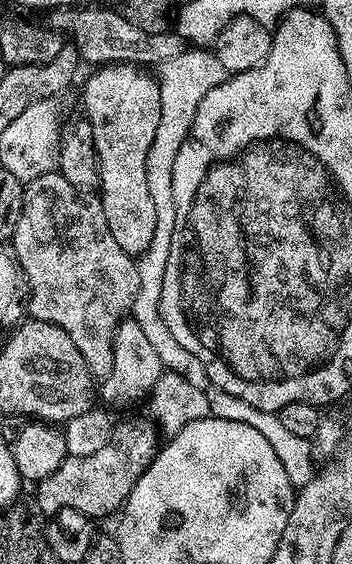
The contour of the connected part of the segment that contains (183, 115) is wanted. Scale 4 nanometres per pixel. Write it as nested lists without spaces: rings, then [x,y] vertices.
[[[188,48],[180,56],[172,56],[172,60],[162,63],[157,67],[156,77],[160,88],[160,104],[162,105],[162,119],[160,128],[156,128],[156,140],[152,140],[152,148],[148,152],[148,184],[152,192],[152,204],[156,204],[156,220],[160,240],[155,240],[146,251],[137,259],[138,275],[140,276],[140,288],[136,294],[132,319],[140,324],[141,329],[153,345],[154,351],[160,356],[163,367],[169,373],[188,380],[196,388],[206,390],[210,381],[206,375],[206,365],[188,348],[184,348],[168,332],[168,324],[162,319],[160,298],[164,292],[164,268],[168,268],[168,256],[172,252],[172,232],[176,228],[176,196],[172,192],[172,170],[176,164],[176,154],[184,144],[184,140],[190,134],[192,124],[196,120],[196,114],[200,108],[200,102],[204,100],[208,92],[220,85],[224,80],[224,71],[220,60],[216,60],[213,49]]]

